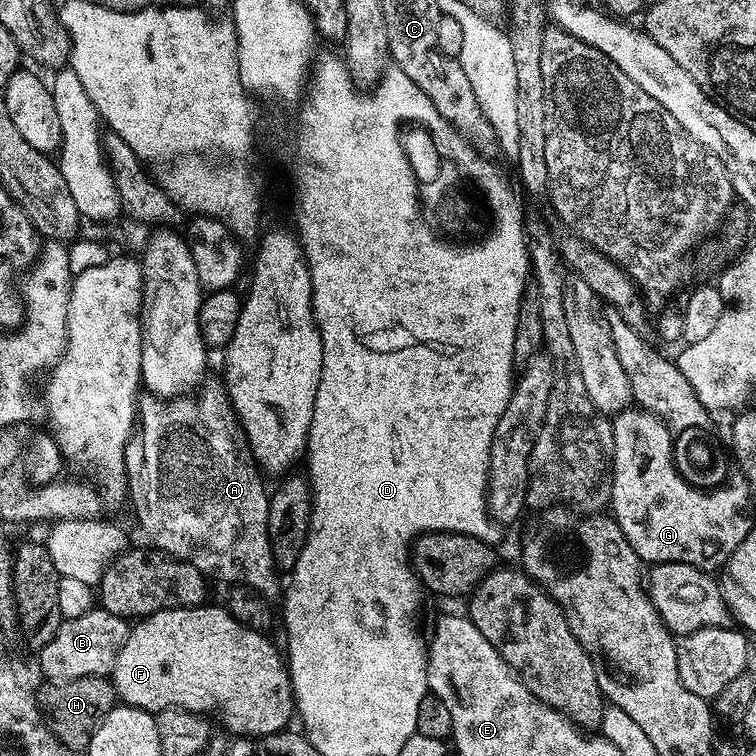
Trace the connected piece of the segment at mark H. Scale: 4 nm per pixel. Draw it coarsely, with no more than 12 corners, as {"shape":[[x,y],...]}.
{"shape":[[106,676],[44,682],[48,729],[83,753],[117,707]]}

